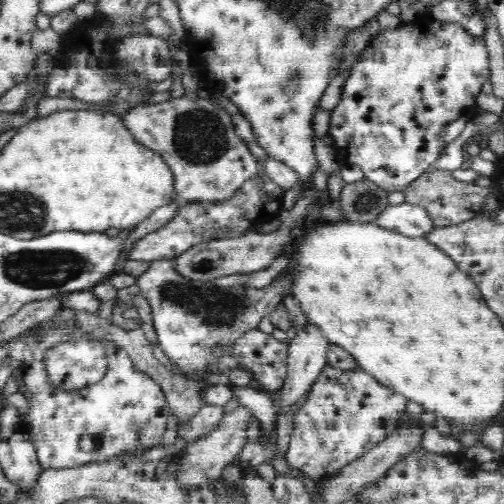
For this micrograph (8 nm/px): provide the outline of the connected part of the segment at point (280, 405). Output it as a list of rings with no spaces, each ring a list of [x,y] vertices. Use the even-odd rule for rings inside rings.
[[[306,324],[302,330],[297,331],[297,335],[288,343],[287,382],[285,389],[280,394],[280,402],[275,402],[277,417],[284,412],[288,412],[292,406],[298,404],[302,396],[306,396],[311,390],[316,383],[316,379],[327,365],[328,349],[331,346],[325,332],[322,332],[322,329],[313,324]]]

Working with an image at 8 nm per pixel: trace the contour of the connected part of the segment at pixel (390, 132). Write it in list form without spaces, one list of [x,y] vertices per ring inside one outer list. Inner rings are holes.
[[[432,21],[430,26],[423,28],[416,22],[410,22],[395,29],[375,29],[368,46],[364,48],[364,52],[360,52],[360,56],[357,56],[357,61],[351,66],[349,75],[345,78],[339,103],[331,110],[327,134],[332,136],[333,144],[336,147],[337,160],[341,164],[360,167],[364,173],[364,178],[376,184],[381,190],[388,193],[403,192],[429,169],[429,166],[440,156],[446,144],[456,140],[462,134],[462,130],[468,122],[468,110],[476,105],[476,98],[481,92],[482,84],[489,78],[489,53],[485,40],[482,36],[471,35],[461,24]]]

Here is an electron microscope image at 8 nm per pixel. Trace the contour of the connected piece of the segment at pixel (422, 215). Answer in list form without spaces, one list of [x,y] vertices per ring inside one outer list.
[[[408,201],[388,206],[374,220],[374,223],[412,238],[420,238],[435,228],[429,220],[428,212]]]

